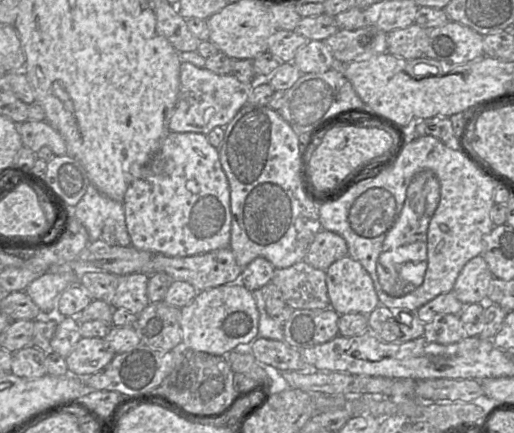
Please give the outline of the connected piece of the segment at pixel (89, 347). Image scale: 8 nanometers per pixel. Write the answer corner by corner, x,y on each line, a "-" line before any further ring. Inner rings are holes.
82,337
66,357
69,373
91,375
108,365
116,353
105,338

